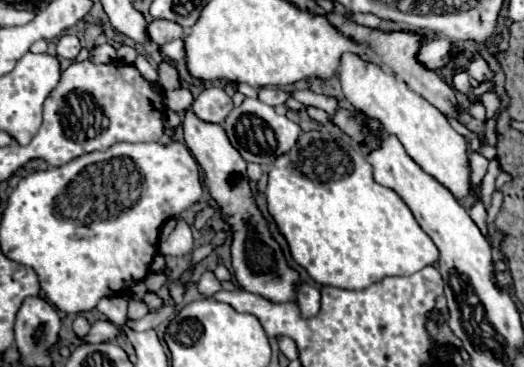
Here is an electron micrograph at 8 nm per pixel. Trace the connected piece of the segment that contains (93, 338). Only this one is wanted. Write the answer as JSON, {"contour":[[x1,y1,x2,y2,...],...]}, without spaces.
{"contour":[[102,320,102,322,96,322,96,324,92,324,92,328,90,328,90,332,84,336,84,338,80,338,84,344,98,344,98,342,106,342,106,340,114,340,118,336,118,330,116,330,116,326,112,324,112,322,108,322,108,320]]}

